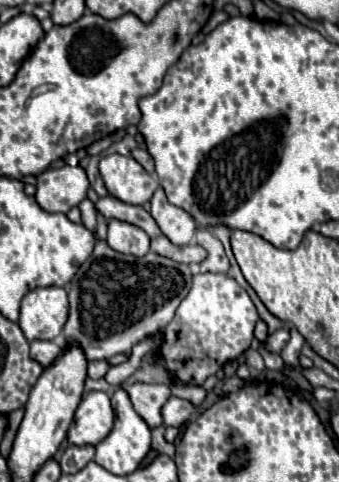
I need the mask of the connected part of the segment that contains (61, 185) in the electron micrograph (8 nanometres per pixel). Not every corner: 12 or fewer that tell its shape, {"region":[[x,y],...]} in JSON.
{"region":[[81,166],[37,176],[45,212],[69,212],[89,188]]}

